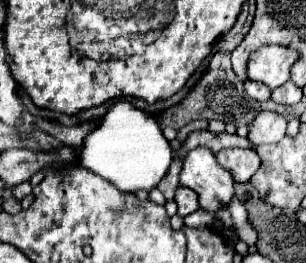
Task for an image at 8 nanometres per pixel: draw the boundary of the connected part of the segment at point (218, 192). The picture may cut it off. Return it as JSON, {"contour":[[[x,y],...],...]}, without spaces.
{"contour":[[[200,146],[188,152],[180,170],[180,186],[188,186],[198,194],[200,208],[214,212],[226,206],[234,196],[234,180],[228,170],[224,170],[216,156]]]}

